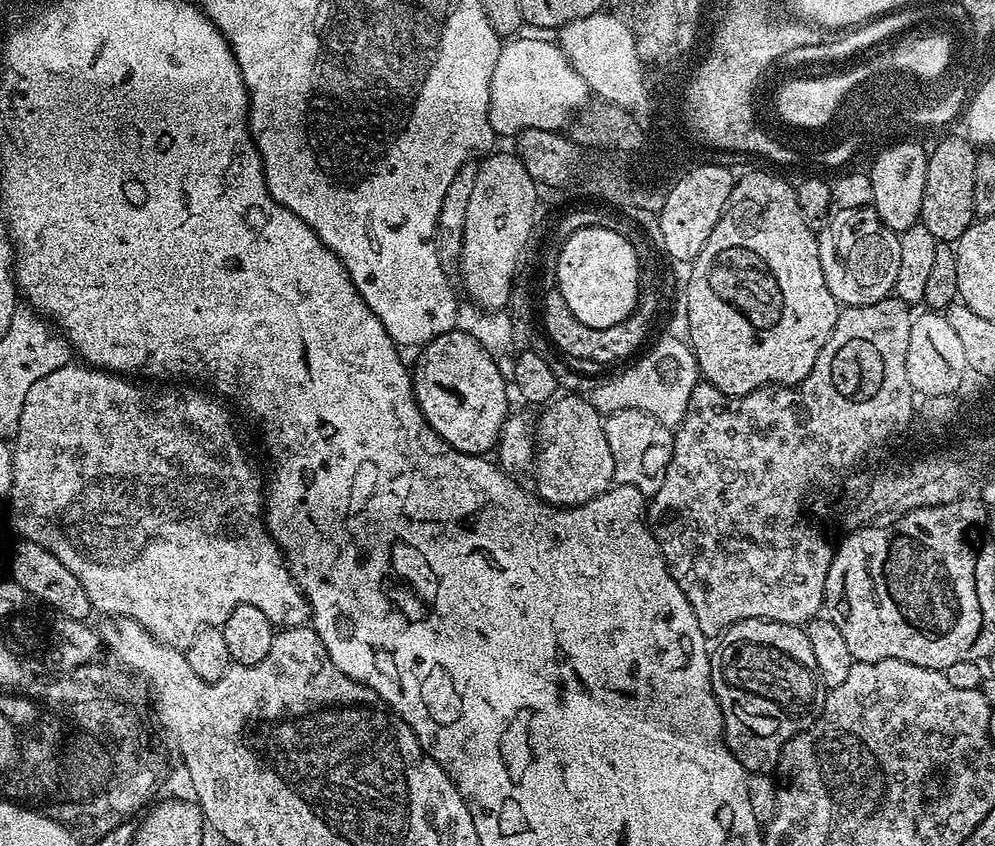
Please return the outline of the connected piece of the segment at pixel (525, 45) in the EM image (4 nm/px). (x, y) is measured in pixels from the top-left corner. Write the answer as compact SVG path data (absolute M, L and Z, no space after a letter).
M512 38L507 41L500 49L500 57L498 62L494 66L492 71L492 85L490 86L490 102L488 103L488 121L492 124L493 133L500 134L500 132L505 132L510 138L515 137L517 134L524 131L526 128L541 128L544 131L560 130L564 127L563 124L567 122L568 119L573 119L574 113L577 110L583 109L585 105L589 103L590 91L587 86L587 82L579 76L578 73L571 66L571 62L564 56L560 51L559 47L551 40L516 40L520 38Z

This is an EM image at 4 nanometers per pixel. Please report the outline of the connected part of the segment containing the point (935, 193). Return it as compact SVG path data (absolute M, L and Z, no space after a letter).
M952 136L927 153L926 182L922 194L919 223L934 234L937 242L955 242L972 225L974 213L974 174L978 152L967 139Z

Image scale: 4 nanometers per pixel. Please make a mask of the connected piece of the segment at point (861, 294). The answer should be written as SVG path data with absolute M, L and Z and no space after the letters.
M867 175L844 176L832 188L832 210L818 236L820 265L833 298L844 306L889 299L902 262L900 237L885 226L872 205L872 181Z

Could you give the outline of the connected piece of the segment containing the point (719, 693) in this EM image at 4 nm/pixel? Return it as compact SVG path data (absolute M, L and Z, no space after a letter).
M743 620L724 633L722 643L720 653L717 656L715 653L711 661L712 689L724 719L724 741L745 772L771 773L779 765L789 740L804 731L813 715L811 704L818 689L818 677L810 642L804 628L794 624L779 624L777 620Z

